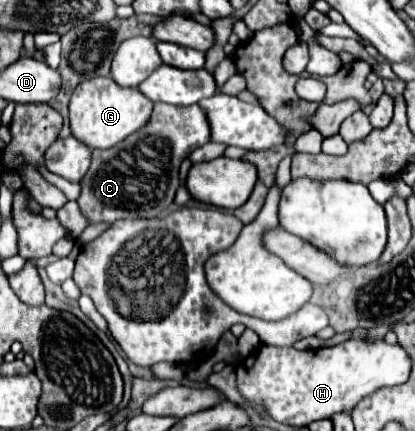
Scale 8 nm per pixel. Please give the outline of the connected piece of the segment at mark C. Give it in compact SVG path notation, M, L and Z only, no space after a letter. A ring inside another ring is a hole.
M154 103L150 123L128 135L122 143L110 149L94 151L92 163L80 181L78 207L90 223L114 223L116 219L158 217L174 201L180 187L178 169L186 153L210 141L210 125L198 105L174 107L168 103Z

